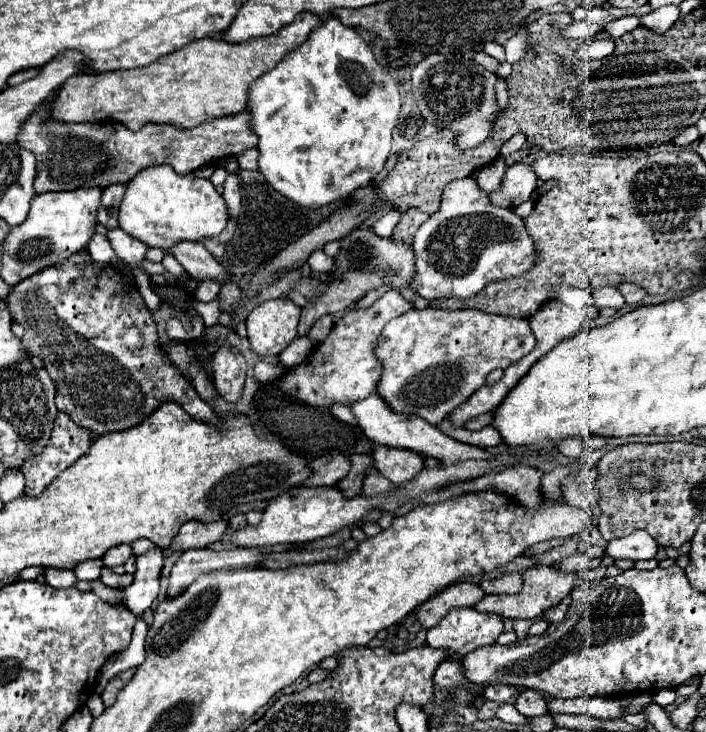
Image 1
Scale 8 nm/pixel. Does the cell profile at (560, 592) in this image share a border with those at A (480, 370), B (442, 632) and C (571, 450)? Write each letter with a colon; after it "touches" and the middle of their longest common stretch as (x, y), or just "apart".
A: apart
B: touches (488, 611)
C: apart

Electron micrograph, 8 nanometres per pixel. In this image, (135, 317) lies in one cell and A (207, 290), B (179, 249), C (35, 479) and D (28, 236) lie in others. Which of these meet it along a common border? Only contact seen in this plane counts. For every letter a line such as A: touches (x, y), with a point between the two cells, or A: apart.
A: apart
B: apart
C: touches (76, 422)
D: touches (48, 266)

